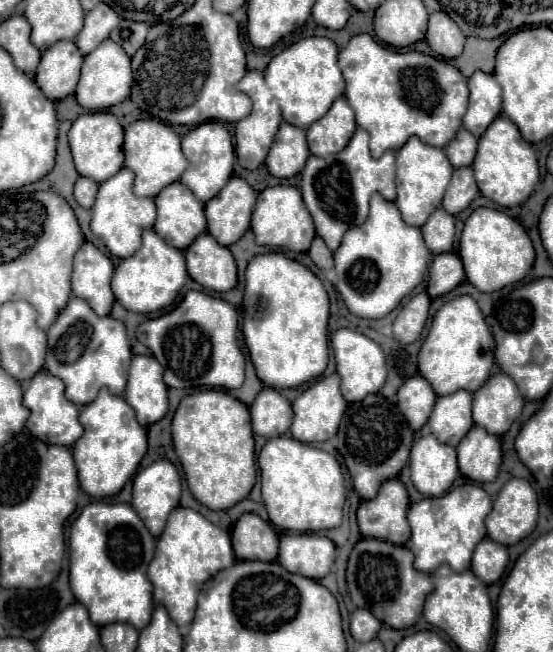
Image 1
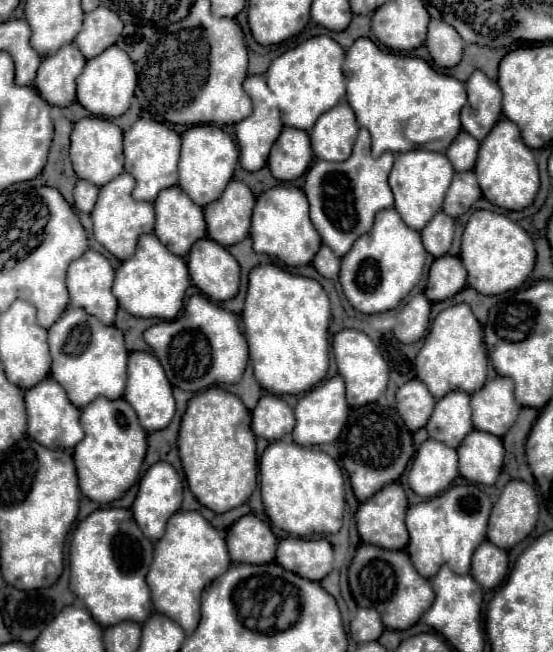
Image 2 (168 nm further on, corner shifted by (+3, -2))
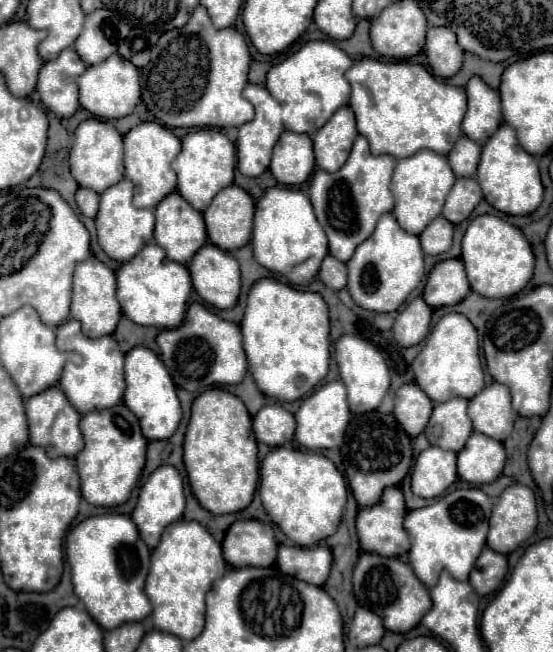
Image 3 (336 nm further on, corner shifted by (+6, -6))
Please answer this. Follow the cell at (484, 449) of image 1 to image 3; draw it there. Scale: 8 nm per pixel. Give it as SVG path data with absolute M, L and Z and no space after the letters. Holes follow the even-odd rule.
M473 433L463 451L457 453L457 473L463 481L481 485L493 483L505 465L505 449L497 439Z

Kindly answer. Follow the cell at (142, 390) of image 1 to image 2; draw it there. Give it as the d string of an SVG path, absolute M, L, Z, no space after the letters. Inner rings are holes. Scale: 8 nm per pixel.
M144 351L130 353L130 357L128 357L128 385L126 385L124 399L134 407L138 421L142 423L142 427L148 433L160 431L172 421L174 409L176 409L174 397L172 397L172 387L164 375L162 365L158 363L158 359L152 353L144 353Z

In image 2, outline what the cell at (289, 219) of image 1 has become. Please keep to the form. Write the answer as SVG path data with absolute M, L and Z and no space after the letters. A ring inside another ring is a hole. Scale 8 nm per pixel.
M274 187L262 193L252 213L250 237L256 253L278 257L286 265L308 265L320 247L320 235L308 217L308 199L296 187Z

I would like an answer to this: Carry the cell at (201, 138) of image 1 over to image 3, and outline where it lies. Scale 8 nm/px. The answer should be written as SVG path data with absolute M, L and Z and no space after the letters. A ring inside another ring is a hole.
M199 129L187 133L183 137L183 149L179 157L173 161L173 169L179 177L177 191L195 207L197 211L205 211L211 199L233 183L235 177L235 145L219 131L219 129Z

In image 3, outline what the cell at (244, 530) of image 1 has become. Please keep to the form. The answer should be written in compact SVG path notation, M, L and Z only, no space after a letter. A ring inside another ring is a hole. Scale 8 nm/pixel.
M257 519L235 521L223 539L223 557L231 567L271 567L277 559L273 527Z

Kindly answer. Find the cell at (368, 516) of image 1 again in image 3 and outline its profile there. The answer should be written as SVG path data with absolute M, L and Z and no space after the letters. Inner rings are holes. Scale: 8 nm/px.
M389 487L383 491L383 497L377 505L365 507L357 515L357 535L363 551L375 551L377 555L391 555L391 557L401 557L409 551L409 535L403 529L403 519L405 519L405 499L399 487Z

